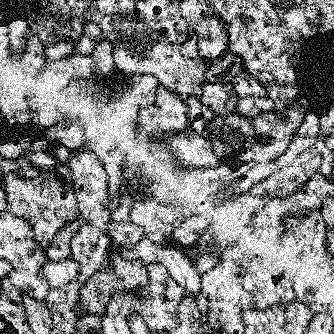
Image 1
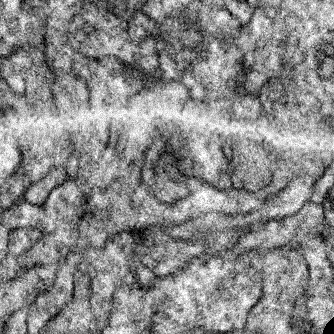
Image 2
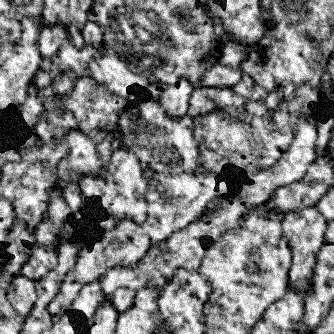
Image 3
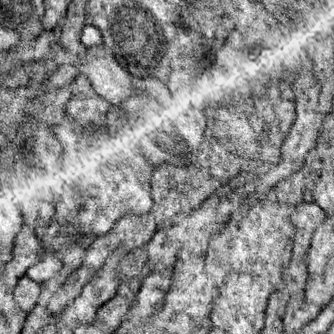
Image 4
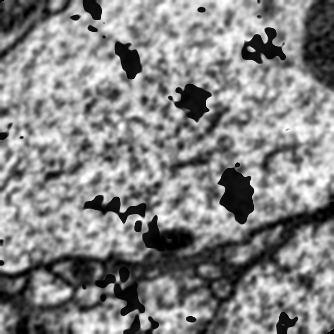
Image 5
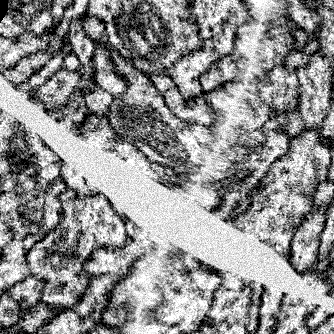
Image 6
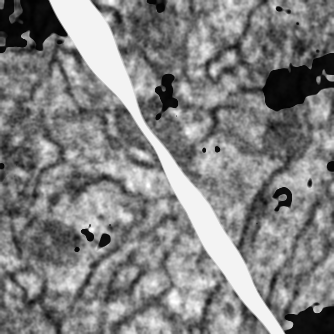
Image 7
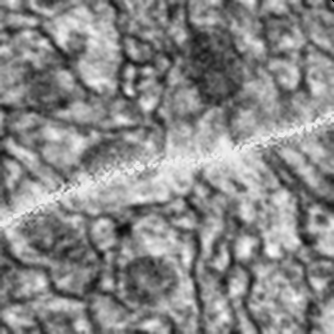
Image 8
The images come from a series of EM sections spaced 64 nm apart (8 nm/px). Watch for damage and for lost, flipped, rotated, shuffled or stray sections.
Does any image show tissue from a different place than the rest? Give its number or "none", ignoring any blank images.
5

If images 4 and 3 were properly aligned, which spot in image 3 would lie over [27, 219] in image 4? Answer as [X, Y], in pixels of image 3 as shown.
[18, 213]

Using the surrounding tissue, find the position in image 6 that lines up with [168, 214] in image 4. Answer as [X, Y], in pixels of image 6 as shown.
[144, 250]

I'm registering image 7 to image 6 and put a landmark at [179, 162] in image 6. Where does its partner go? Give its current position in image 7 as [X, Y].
[182, 155]

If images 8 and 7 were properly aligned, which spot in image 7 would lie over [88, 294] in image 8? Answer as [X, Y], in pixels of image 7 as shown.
[0, 216]

